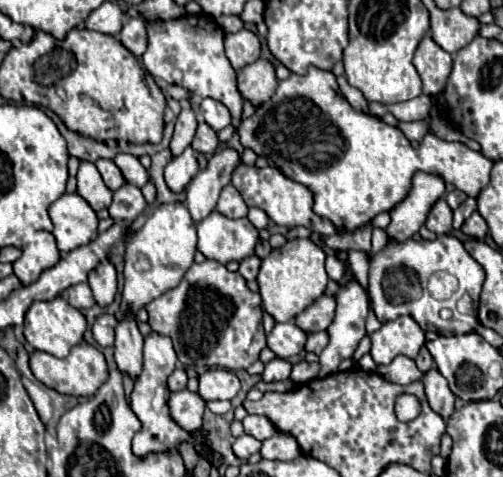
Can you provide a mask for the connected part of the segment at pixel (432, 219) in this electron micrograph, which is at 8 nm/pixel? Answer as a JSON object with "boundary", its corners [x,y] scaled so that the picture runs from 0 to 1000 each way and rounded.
{"boundary":[[[875,415],[847,461],[847,478],[859,482],[863,491],[891,491],[899,482],[899,436],[887,428],[883,415]]]}

